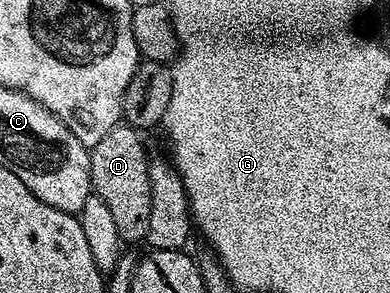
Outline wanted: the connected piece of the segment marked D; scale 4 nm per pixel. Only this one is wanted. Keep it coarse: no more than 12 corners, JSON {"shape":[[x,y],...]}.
{"shape":[[130,125],[91,153],[91,189],[124,244],[146,240],[149,154]]}

